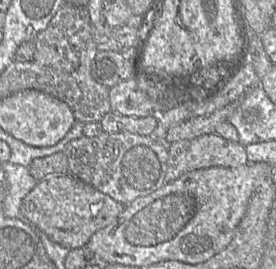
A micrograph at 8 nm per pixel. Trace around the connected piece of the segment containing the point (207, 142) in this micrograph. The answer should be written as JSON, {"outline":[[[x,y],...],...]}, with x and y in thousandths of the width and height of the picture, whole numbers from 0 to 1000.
{"outline":[[[757,494],[692,520],[638,524],[609,543],[598,680],[663,647],[764,621],[855,625],[899,606],[888,543]]]}

